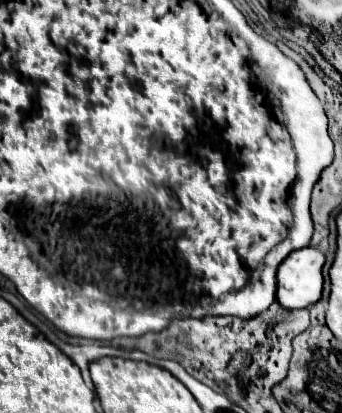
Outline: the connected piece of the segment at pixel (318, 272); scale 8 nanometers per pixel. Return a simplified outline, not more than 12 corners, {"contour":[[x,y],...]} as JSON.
{"contour":[[292,252],[278,268],[276,300],[310,308],[322,296],[324,254]]}

